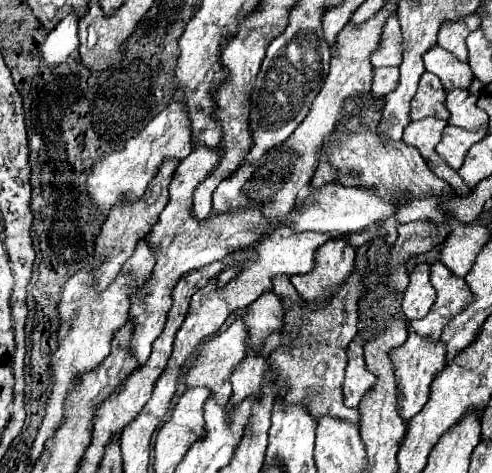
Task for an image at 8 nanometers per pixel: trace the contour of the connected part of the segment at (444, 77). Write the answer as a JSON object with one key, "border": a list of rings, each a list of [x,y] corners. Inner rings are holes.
{"border":[[[438,44],[432,46],[426,54],[424,54],[424,66],[428,72],[436,74],[444,88],[468,88],[470,80],[472,80],[472,70],[466,62],[456,60],[450,52],[446,52],[444,48],[440,48]]]}

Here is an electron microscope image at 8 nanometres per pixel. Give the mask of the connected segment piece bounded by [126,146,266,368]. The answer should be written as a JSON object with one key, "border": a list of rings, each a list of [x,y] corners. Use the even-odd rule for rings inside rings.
{"border":[[[198,146],[188,158],[180,160],[174,178],[170,182],[170,200],[166,208],[160,212],[156,224],[152,224],[148,236],[144,242],[152,248],[154,256],[154,268],[144,280],[140,288],[134,288],[136,292],[130,294],[130,310],[128,310],[128,322],[132,322],[130,330],[130,342],[126,346],[126,352],[134,354],[138,368],[144,366],[144,362],[150,356],[152,342],[160,336],[166,320],[166,312],[172,306],[170,292],[176,286],[176,282],[190,270],[202,268],[206,264],[212,264],[216,260],[224,260],[228,254],[234,254],[236,250],[252,246],[260,236],[256,236],[256,228],[260,228],[264,218],[260,212],[254,210],[244,210],[244,212],[232,212],[232,214],[220,214],[220,216],[210,216],[210,220],[196,222],[190,214],[192,208],[192,192],[202,178],[206,178],[212,168],[218,164],[220,152],[218,150],[208,150],[204,146]],[[146,290],[146,294],[142,294]]]}

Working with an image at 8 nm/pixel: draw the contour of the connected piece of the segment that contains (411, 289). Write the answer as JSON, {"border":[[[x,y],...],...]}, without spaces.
{"border":[[[418,264],[410,274],[410,284],[404,292],[402,310],[406,314],[406,320],[418,320],[424,318],[430,310],[430,306],[436,300],[436,292],[430,284],[430,266]]]}

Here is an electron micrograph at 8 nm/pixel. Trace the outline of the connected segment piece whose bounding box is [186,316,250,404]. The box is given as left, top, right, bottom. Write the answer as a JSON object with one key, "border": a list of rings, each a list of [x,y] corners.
{"border":[[[238,316],[230,328],[226,328],[224,332],[220,332],[218,336],[210,338],[198,352],[196,360],[192,362],[190,370],[186,372],[186,384],[188,388],[196,388],[196,386],[204,386],[208,388],[210,392],[216,394],[216,402],[218,404],[226,404],[232,396],[232,386],[230,386],[230,376],[232,372],[236,370],[236,366],[244,360],[246,356],[246,348],[248,348],[248,338],[250,338],[250,332],[242,320],[242,316]]]}

